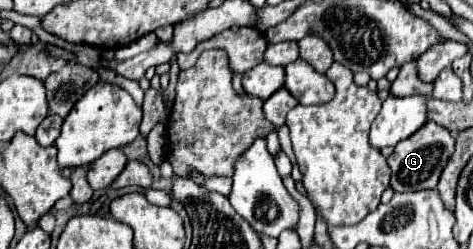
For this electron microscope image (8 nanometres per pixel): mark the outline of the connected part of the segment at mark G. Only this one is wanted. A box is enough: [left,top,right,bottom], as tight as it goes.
[387,122,455,192]

